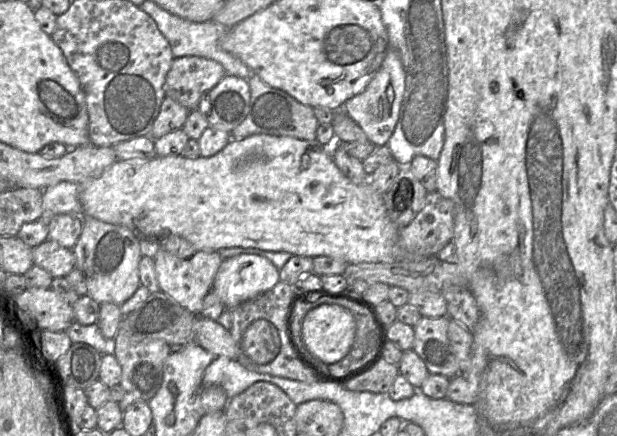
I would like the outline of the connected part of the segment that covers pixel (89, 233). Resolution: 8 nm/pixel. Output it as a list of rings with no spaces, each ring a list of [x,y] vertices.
[[[82,216],[83,229],[72,248],[75,256],[75,268],[80,270],[85,278],[87,296],[101,303],[121,305],[136,292],[141,285],[139,279],[139,262],[142,257],[139,236],[130,228],[122,225],[110,224],[89,216]]]

